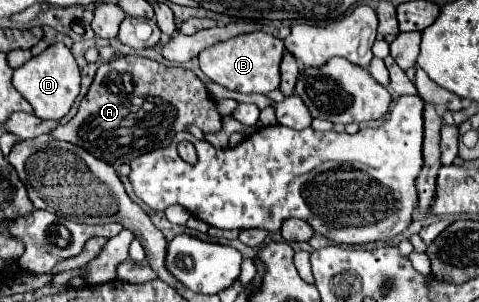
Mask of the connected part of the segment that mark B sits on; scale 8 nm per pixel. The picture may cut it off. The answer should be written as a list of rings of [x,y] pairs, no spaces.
[[[253,31],[247,35],[237,35],[233,39],[221,41],[203,49],[199,53],[201,71],[217,85],[227,87],[239,93],[269,93],[279,87],[279,63],[283,57],[285,45],[281,39],[265,33]]]

